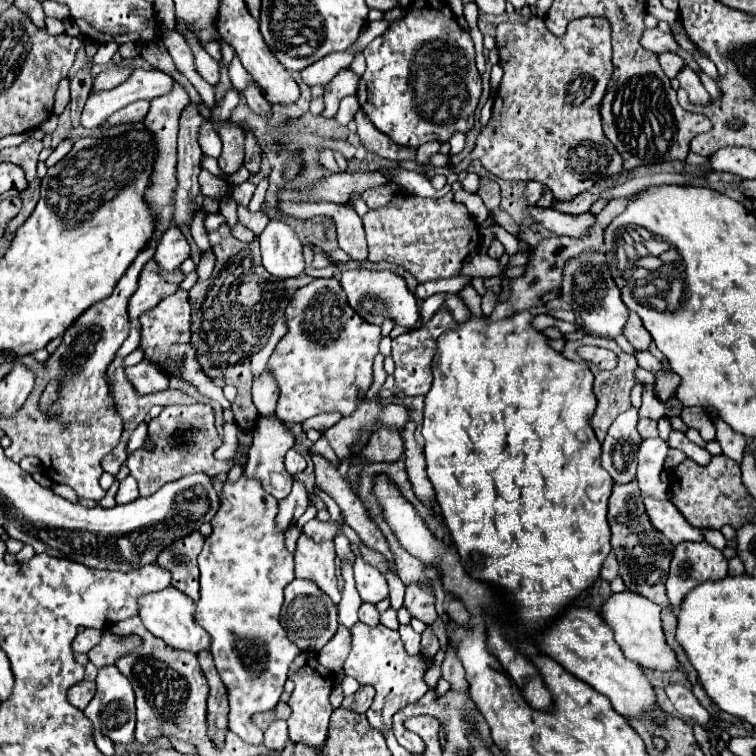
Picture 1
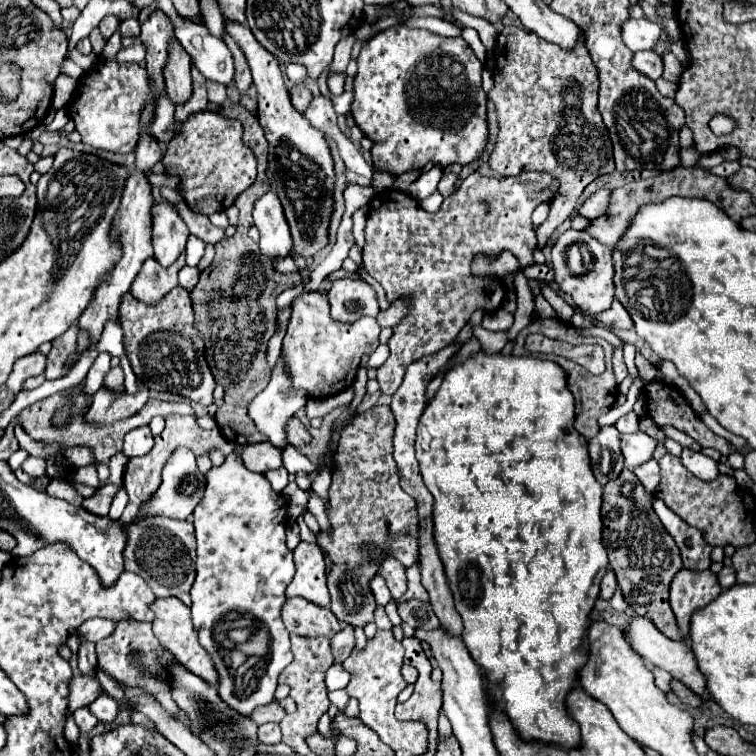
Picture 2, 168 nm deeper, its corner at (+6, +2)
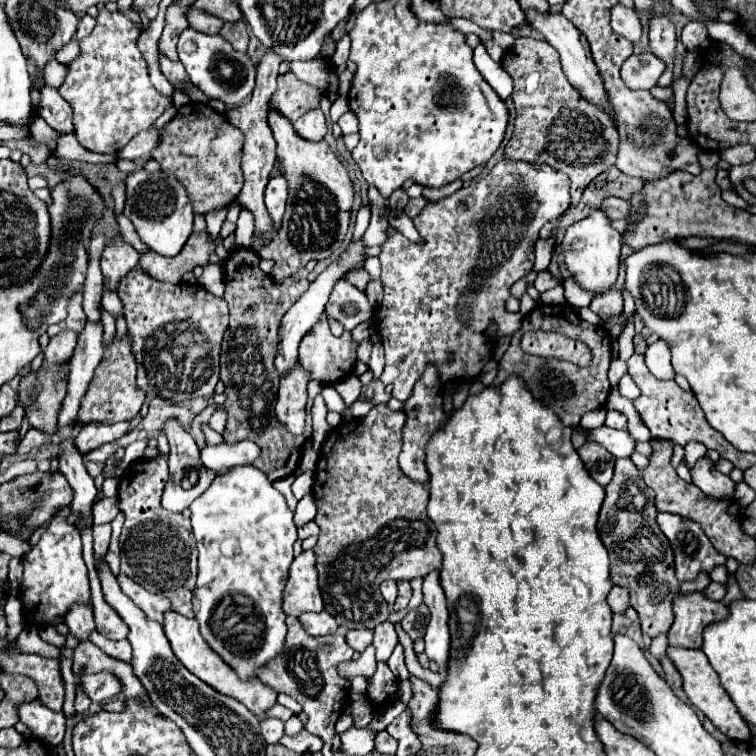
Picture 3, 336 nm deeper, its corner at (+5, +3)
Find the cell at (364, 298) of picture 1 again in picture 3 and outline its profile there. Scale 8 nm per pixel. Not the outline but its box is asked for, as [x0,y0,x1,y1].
[325,280,373,332]

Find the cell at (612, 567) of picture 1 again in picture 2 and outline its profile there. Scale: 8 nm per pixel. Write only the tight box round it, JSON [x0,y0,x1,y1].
[600,569,616,599]

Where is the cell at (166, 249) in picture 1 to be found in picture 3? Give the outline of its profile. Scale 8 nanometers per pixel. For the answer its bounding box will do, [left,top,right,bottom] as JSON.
[123,170,193,256]

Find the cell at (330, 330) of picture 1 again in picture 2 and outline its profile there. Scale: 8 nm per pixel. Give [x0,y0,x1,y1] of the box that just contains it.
[282,291,380,399]

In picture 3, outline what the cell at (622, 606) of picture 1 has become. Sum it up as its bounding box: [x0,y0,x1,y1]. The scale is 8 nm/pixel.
[667,648,753,742]

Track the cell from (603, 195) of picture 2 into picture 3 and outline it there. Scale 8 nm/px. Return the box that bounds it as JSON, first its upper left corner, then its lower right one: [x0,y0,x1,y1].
[601,198,631,220]

